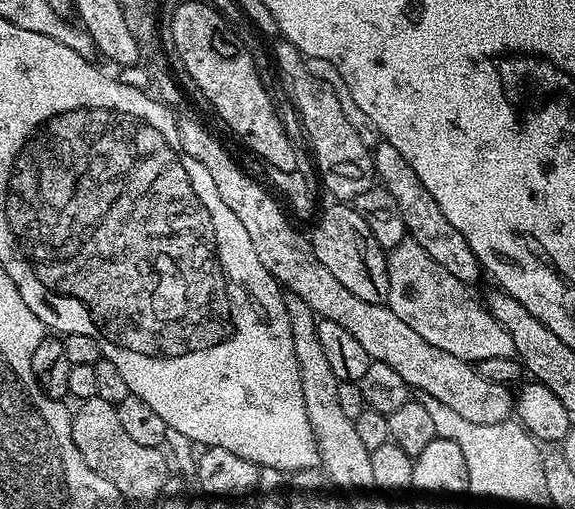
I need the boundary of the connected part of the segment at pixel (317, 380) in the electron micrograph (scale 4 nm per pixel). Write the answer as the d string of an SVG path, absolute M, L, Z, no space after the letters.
M295 294L285 295L286 311L292 328L292 348L300 372L300 388L304 396L304 412L308 412L308 424L312 424L314 442L318 446L321 469L342 490L370 490L372 480L372 460L370 450L364 448L360 435L356 433L354 419L344 416L338 402L338 377L332 372L320 344L316 315L308 304Z

